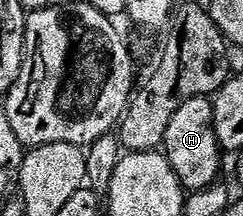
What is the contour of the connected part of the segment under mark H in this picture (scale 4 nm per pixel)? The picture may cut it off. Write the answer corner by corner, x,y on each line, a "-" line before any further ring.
195,97
182,103
182,107
174,111
174,119
170,119
170,127
166,127
162,152
167,157
170,167
174,167
185,190
208,189
221,180
222,150
215,135
215,107
209,98

